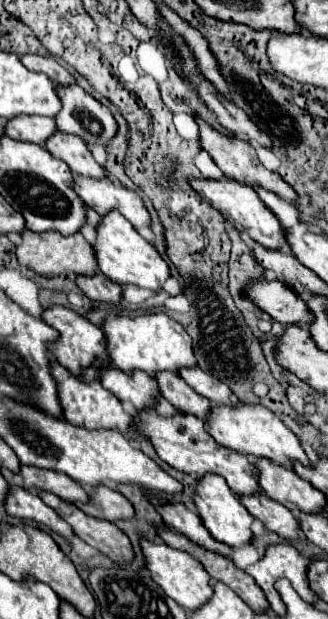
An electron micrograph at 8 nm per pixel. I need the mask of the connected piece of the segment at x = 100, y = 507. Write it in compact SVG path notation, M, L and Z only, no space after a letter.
M102 487L102 491L94 491L94 503L80 505L80 509L92 517L106 519L106 521L118 521L118 519L132 519L134 507L132 503L112 487Z

